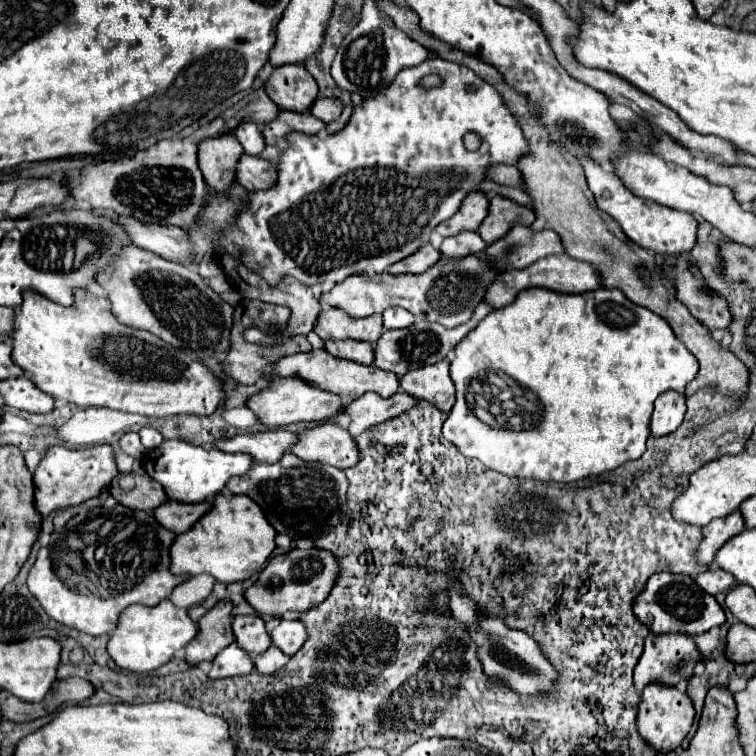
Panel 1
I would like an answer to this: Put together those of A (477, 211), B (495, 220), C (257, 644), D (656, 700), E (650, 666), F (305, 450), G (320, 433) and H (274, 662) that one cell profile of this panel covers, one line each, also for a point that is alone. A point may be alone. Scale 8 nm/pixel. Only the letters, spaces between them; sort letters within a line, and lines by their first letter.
A
B
C
D
E
F G
H

